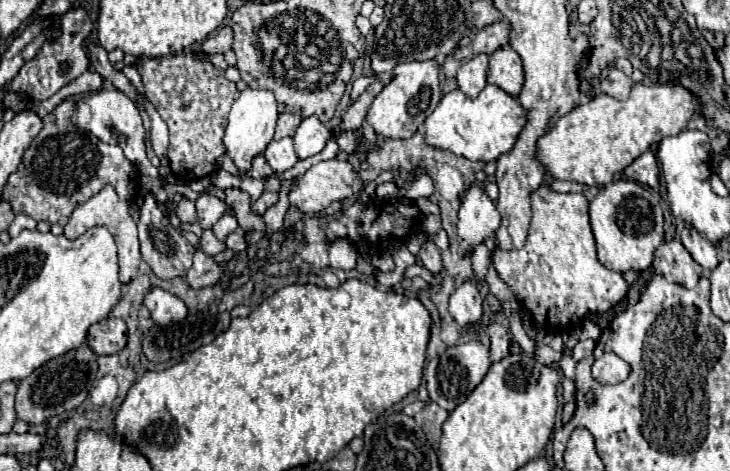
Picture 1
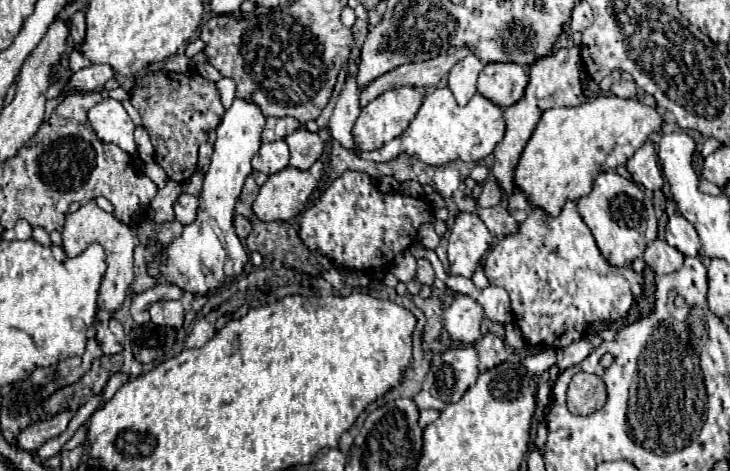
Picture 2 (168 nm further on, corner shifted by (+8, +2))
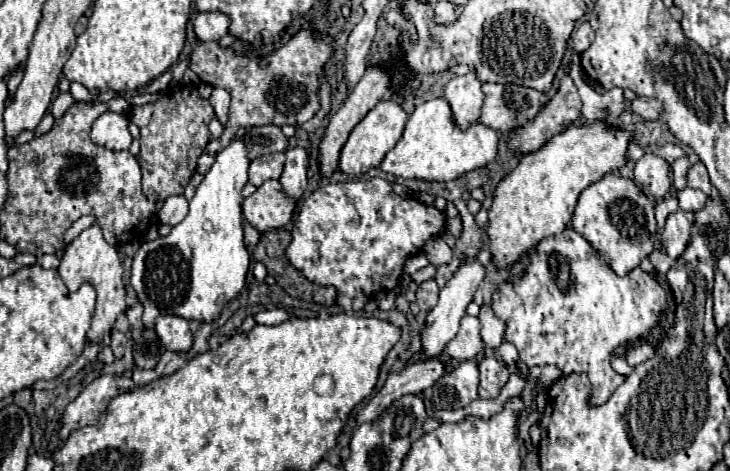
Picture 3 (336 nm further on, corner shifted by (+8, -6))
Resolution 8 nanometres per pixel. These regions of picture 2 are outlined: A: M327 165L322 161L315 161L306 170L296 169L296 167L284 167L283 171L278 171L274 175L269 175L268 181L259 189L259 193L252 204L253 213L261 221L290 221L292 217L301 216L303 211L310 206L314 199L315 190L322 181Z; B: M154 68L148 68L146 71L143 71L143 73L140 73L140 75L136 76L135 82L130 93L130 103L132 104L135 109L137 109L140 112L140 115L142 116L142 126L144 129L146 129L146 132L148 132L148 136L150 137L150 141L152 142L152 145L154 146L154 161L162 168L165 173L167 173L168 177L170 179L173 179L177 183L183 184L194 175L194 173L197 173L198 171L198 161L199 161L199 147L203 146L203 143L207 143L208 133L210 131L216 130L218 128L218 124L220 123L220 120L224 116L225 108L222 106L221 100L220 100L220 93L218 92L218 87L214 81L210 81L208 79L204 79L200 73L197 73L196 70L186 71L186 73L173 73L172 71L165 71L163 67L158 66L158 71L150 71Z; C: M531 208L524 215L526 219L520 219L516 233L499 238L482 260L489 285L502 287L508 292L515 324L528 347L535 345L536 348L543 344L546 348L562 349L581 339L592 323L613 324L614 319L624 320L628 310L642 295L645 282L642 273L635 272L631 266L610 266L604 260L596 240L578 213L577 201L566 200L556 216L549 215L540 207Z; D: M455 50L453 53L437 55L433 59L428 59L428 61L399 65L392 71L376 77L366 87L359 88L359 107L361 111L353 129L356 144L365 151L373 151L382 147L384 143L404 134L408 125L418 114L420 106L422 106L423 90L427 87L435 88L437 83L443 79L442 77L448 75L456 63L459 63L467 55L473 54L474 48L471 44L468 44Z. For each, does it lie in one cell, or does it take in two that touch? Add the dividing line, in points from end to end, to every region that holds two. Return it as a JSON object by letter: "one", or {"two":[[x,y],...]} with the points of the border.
{"A":"one","B":"one","C":"one","D":{"two":[[423,89],[409,84],[388,88],[361,108]]}}

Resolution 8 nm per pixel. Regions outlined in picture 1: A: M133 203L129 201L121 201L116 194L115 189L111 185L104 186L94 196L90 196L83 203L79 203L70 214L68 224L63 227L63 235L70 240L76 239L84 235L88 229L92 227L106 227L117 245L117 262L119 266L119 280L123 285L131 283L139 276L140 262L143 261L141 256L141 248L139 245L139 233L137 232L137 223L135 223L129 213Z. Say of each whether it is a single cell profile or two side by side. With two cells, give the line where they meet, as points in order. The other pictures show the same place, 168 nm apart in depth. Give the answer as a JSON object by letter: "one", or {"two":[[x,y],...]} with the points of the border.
{"A":"one"}

